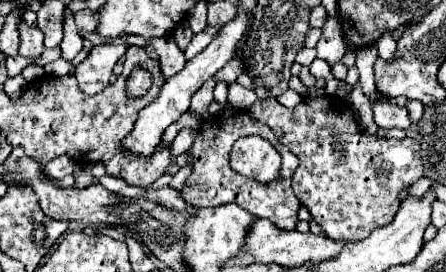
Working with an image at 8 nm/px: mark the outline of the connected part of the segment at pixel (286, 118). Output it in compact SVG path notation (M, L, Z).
M330 95L320 97L304 97L302 103L292 111L282 107L276 99L264 99L256 101L250 111L252 117L266 123L278 141L286 145L296 157L298 157L298 169L292 177L292 187L298 197L298 201L310 211L312 219L322 227L326 237L332 237L336 241L352 243L366 239L374 229L388 225L394 221L400 199L398 191L404 185L410 185L422 177L424 163L420 157L420 143L412 137L406 139L380 139L378 135L370 135L358 127L358 117L352 111L352 107Z

